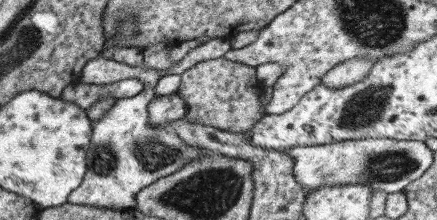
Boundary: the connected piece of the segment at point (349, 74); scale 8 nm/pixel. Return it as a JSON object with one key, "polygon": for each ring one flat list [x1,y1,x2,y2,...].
{"polygon":[[364,58,343,60,329,68,320,80,328,88,342,88,364,78,369,73,371,60]]}

